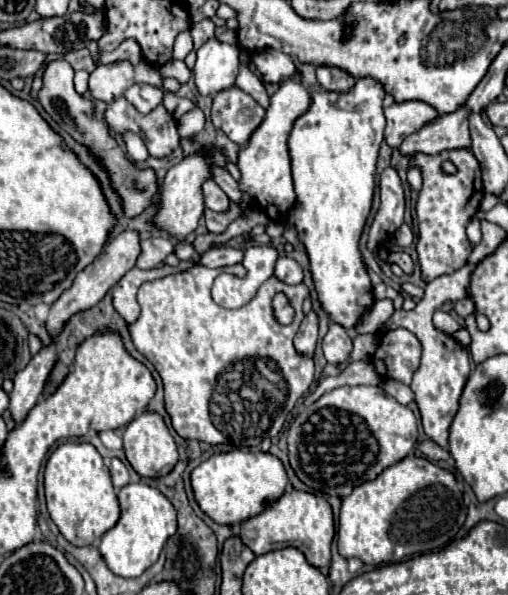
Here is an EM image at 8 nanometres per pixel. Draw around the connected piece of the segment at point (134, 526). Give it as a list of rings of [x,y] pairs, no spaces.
[[[128,483],[118,493],[122,515],[118,523],[102,535],[100,555],[114,575],[140,577],[158,561],[158,555],[170,535],[176,531],[176,515],[172,503],[154,487],[146,483]]]

